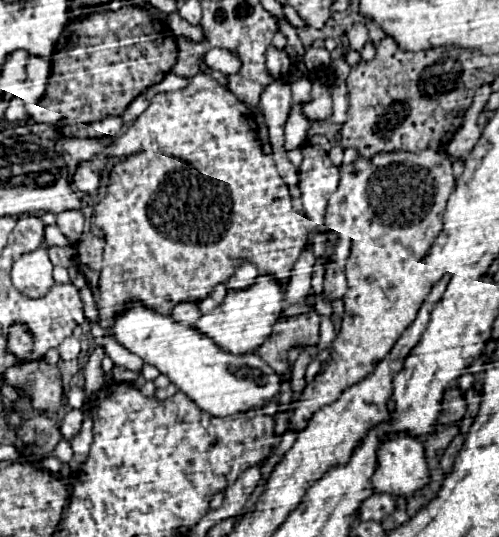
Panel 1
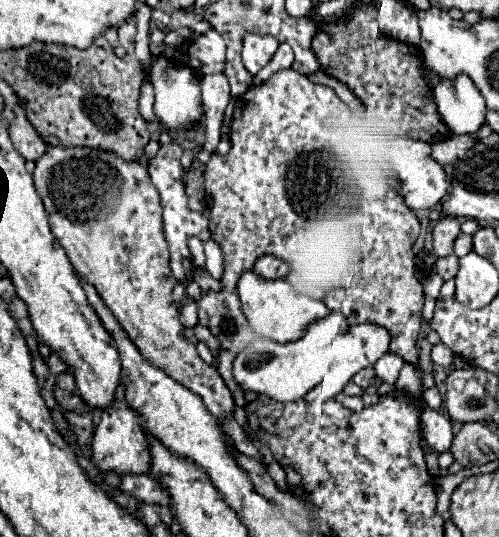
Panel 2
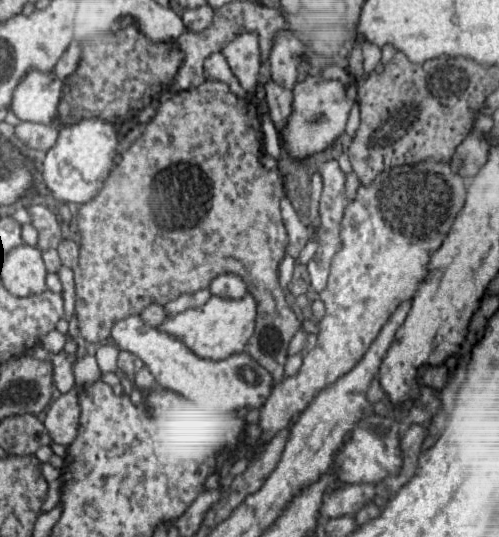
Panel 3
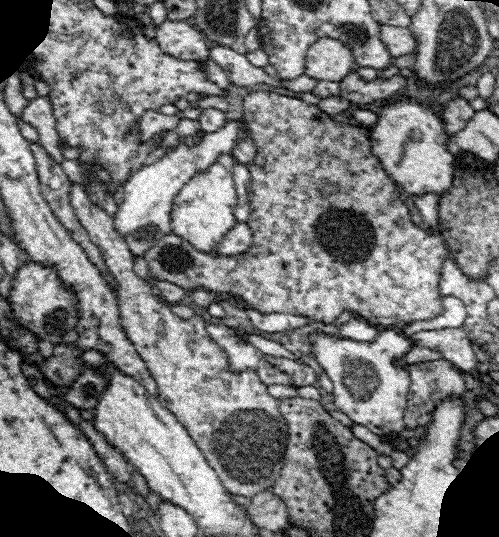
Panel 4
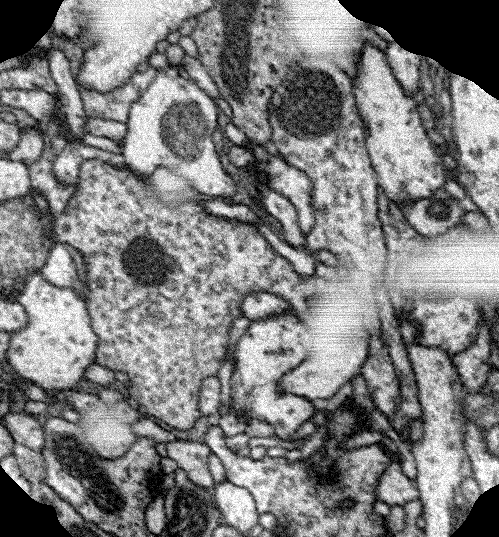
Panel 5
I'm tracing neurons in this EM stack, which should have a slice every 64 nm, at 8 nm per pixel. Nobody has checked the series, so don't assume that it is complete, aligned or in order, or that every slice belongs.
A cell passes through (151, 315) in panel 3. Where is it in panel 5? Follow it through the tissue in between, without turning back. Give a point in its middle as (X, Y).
(210, 399)

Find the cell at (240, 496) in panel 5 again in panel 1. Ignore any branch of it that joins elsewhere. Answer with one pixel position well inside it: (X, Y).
(71, 425)

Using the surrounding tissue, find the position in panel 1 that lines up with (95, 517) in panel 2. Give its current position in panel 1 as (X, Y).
(418, 534)

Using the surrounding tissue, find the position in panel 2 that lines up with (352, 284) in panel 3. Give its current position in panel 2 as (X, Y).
(147, 272)

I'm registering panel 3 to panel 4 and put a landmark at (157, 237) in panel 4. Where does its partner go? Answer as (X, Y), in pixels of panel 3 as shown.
(255, 366)

